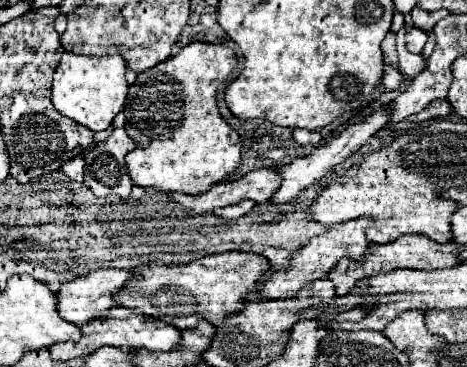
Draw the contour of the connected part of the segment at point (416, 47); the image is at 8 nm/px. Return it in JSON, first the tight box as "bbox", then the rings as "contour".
{"bbox":[406,27,428,53],"contour":[[[412,27],[412,29],[406,33],[406,49],[408,49],[410,53],[422,53],[426,41],[428,41],[428,33],[424,33],[424,31],[418,29],[418,27]]]}

